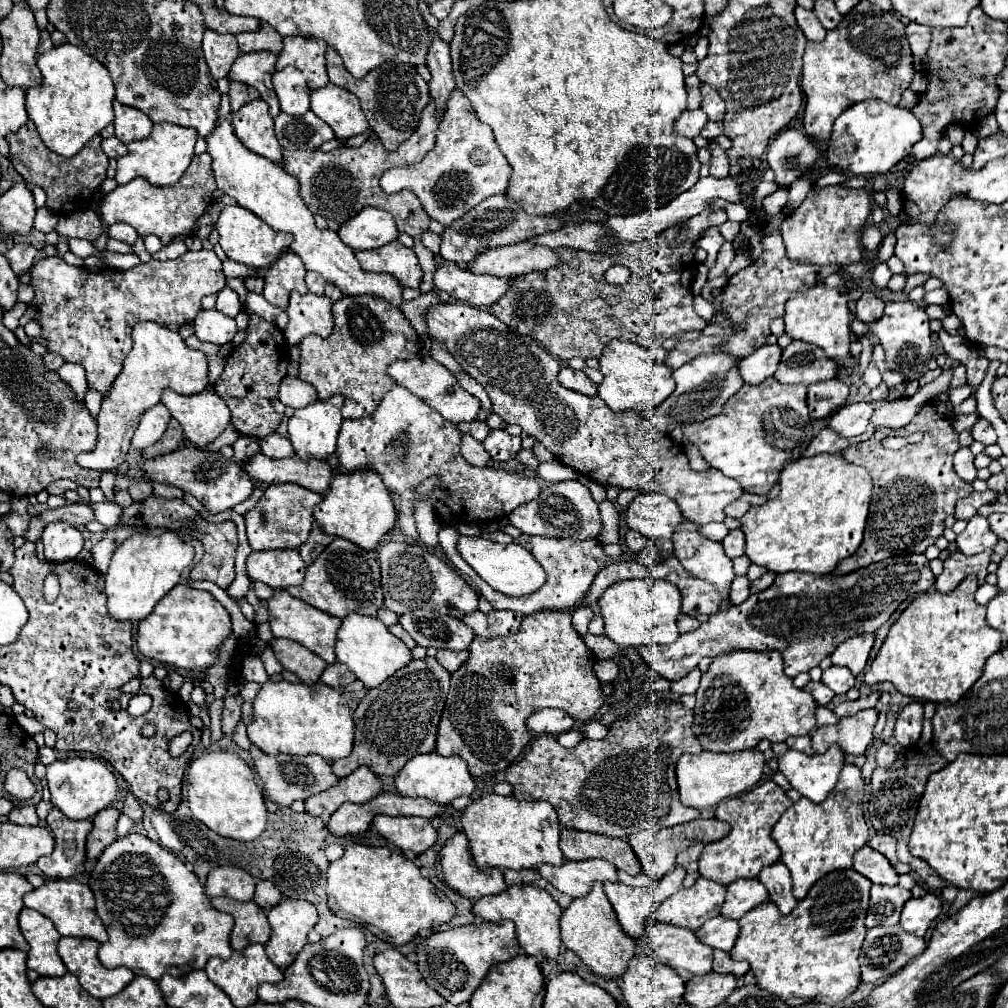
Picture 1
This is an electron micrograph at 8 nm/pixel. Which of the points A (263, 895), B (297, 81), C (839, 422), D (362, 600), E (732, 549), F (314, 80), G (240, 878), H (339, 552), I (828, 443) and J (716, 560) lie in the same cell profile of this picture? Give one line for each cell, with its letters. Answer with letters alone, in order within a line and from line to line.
A
B
C
D H
E
F
G
I
J

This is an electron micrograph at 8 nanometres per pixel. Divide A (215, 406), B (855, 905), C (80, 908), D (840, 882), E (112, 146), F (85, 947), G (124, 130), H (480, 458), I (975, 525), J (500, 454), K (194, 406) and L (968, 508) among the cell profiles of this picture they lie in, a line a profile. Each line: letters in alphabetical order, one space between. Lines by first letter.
A K
B D
C
E
F
G
H
I
J
L

